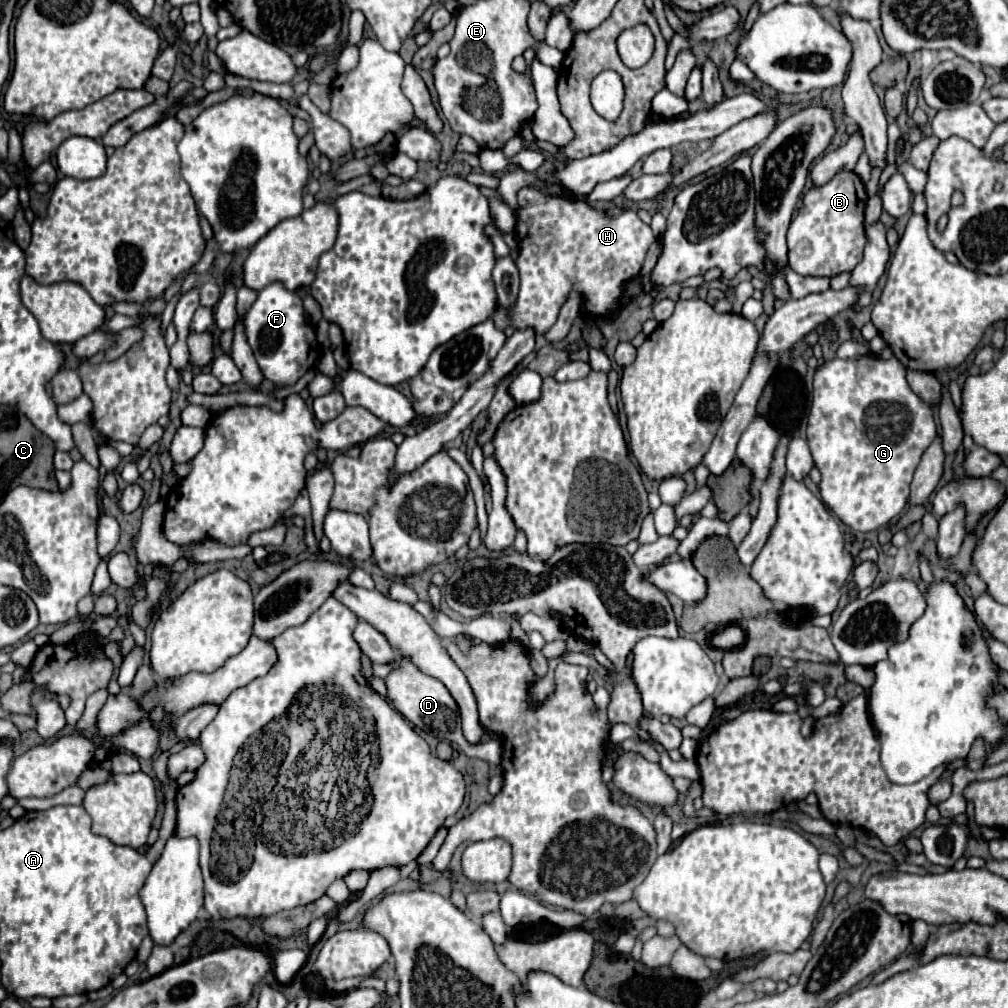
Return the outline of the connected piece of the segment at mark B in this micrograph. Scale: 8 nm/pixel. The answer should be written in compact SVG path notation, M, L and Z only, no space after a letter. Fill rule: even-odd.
M838 172L828 184L816 188L812 186L804 198L802 208L798 210L796 218L788 230L788 264L794 272L802 276L836 276L844 270L852 270L862 260L862 250L866 244L864 234L864 208L866 208L866 188L862 180L854 172Z

